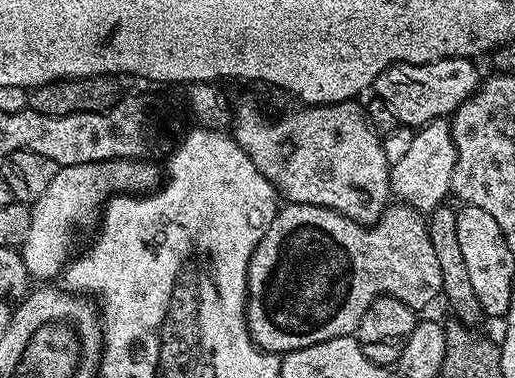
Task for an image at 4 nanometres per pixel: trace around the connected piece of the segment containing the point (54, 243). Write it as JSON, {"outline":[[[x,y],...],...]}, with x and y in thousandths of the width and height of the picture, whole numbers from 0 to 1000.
{"outline":[[[219,418],[214,429],[117,439],[87,511],[60,545],[56,624],[41,656],[54,728],[68,735],[103,735],[117,728],[140,680],[136,619],[146,598],[161,598],[198,558],[210,524],[225,513],[256,519],[293,508],[311,489],[313,460],[297,442],[258,418]]]}

